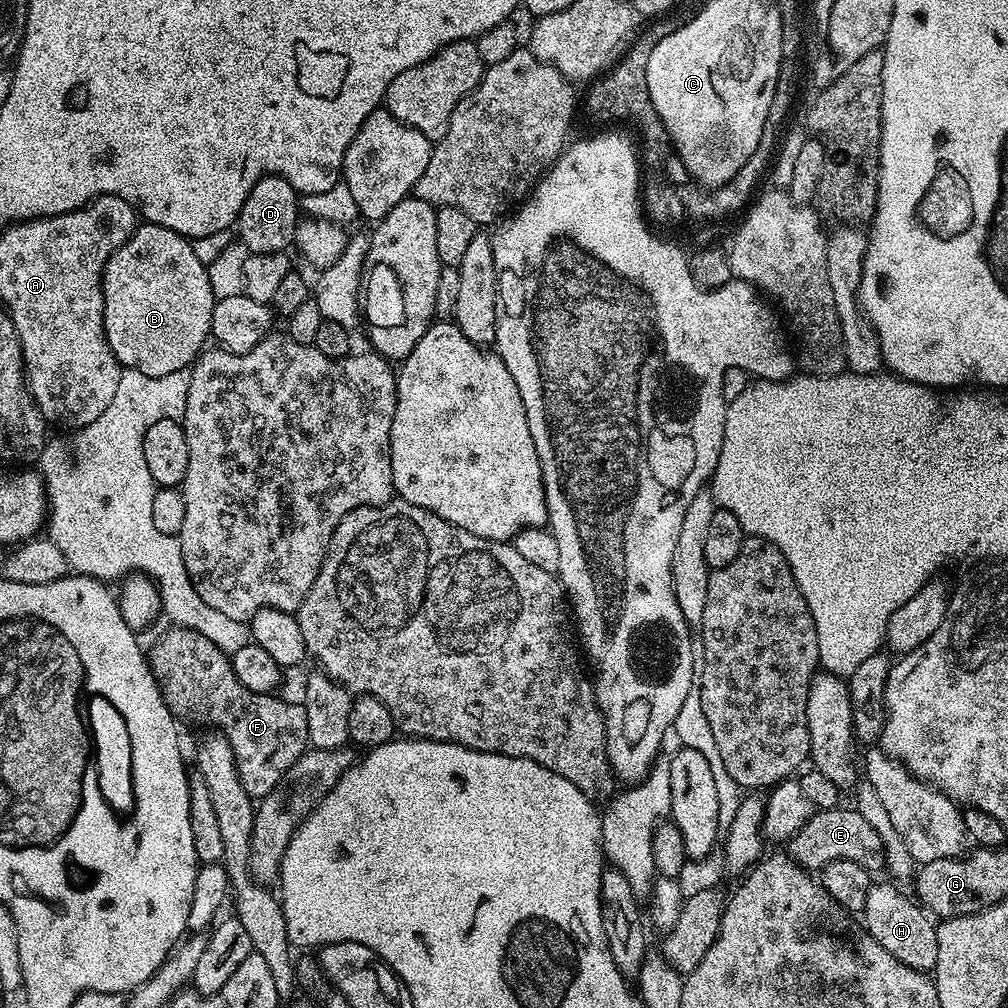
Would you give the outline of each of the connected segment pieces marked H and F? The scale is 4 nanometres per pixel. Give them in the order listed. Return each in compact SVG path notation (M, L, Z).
M873 883L870 894L866 894L866 906L862 919L867 935L882 946L889 954L894 954L898 962L910 966L910 970L931 973L938 962L938 934L933 917L911 897L906 898L893 883Z
M172 626L169 629L169 632L161 634L160 644L154 645L152 649L149 647L146 652L148 664L152 667L156 685L160 687L166 706L177 721L208 724L204 726L211 726L227 740L232 750L232 760L236 763L238 778L248 796L263 798L273 795L278 789L276 787L283 782L284 775L299 765L309 747L308 723L303 703L287 704L279 700L279 695L246 690L246 686L242 686L234 674L229 653L218 650L210 638L189 628Z

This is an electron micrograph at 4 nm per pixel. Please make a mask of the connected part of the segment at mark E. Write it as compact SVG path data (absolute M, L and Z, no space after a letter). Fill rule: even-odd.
M837 806L813 811L812 817L798 830L790 841L790 855L796 863L809 870L819 870L831 860L858 862L858 866L869 870L884 868L884 843L878 838L878 830L856 812L855 807Z

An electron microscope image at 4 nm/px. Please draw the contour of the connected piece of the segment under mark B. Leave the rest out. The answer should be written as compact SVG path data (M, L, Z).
M144 222L132 231L132 237L121 248L114 250L114 254L106 262L104 281L102 282L102 290L104 291L104 333L110 342L110 350L115 354L121 369L133 368L147 376L174 374L185 371L190 365L194 364L195 359L205 349L211 337L213 306L216 299L211 286L209 267L205 261L202 262L191 244L193 243L187 237L178 234L174 230L166 230L166 226Z

